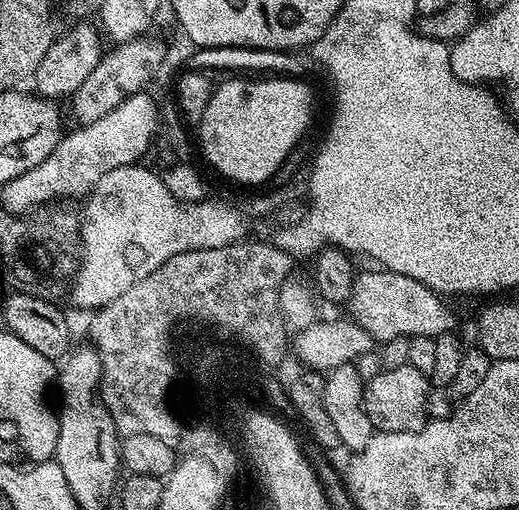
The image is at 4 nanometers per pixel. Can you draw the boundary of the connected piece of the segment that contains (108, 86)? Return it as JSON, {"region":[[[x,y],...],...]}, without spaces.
{"region":[[[139,37],[115,44],[109,51],[104,51],[97,66],[89,73],[78,90],[72,93],[71,110],[80,125],[96,121],[104,117],[110,110],[116,109],[121,102],[127,100],[137,91],[148,86],[149,80],[156,74],[165,56],[164,48],[159,44],[151,44],[150,37]]]}

